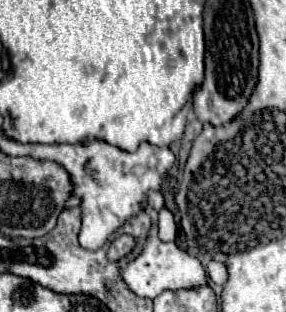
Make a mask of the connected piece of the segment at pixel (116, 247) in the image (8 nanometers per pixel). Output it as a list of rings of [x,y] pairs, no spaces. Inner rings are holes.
[[[122,234],[122,236],[118,236],[118,238],[110,244],[110,248],[108,248],[108,258],[110,258],[110,260],[120,260],[120,258],[126,256],[132,248],[134,248],[134,238],[128,236],[128,234]]]

